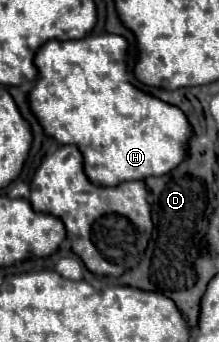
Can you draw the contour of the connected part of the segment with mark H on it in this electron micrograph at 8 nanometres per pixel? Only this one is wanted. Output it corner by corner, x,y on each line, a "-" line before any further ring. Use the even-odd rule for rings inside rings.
117,34
85,36
81,40
51,40
35,56
39,68
39,82
29,94
31,110
39,118
47,134
61,144
77,144
85,158
85,174
99,186
117,186
125,180
145,180
149,176
163,176
187,158
187,142
193,138
193,128
185,112
167,104
127,80
127,40

